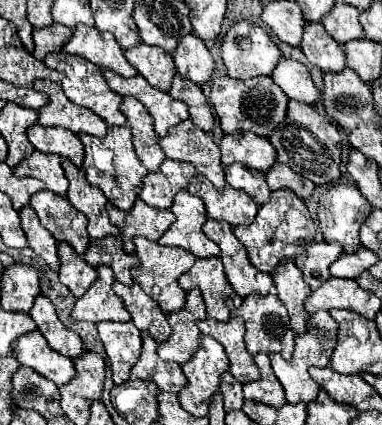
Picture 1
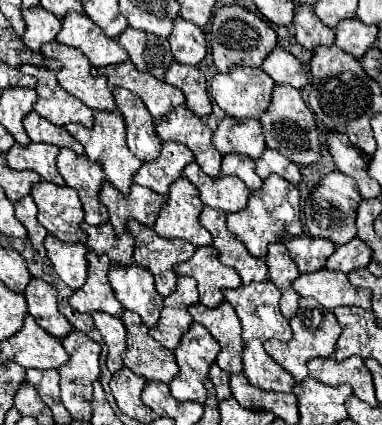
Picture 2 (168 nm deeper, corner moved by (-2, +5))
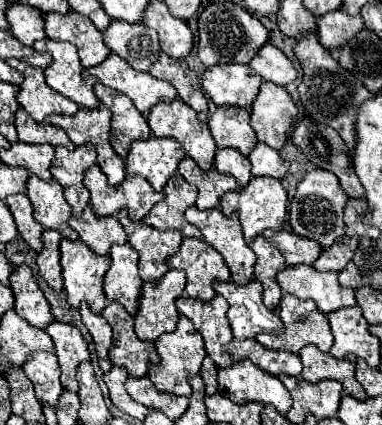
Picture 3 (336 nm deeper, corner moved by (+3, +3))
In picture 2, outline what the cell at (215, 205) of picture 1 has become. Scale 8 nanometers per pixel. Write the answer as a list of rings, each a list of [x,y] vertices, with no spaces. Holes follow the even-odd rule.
[[[196,163],[186,165],[184,169],[186,179],[190,179],[198,191],[204,205],[220,209],[224,213],[236,213],[248,205],[250,189],[238,177],[208,177]]]

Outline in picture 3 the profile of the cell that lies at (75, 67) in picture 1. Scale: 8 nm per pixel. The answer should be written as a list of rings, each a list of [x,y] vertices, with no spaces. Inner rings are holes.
[[[45,37],[41,41],[35,41],[33,47],[37,51],[49,51],[53,57],[51,65],[45,69],[45,81],[51,89],[69,97],[79,107],[93,109],[99,105],[93,93],[95,81],[81,77],[83,67],[79,63],[75,45],[63,43],[63,41],[51,41],[49,37]]]

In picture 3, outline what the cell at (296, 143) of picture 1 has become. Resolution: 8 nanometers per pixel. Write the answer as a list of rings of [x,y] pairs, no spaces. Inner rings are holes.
[[[263,81],[251,105],[251,127],[257,139],[273,149],[281,149],[289,133],[289,123],[295,117],[297,107],[289,93],[281,85]]]

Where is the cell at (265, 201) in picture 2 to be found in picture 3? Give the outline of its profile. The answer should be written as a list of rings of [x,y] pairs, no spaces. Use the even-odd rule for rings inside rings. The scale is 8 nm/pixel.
[[[251,177],[249,185],[237,187],[233,193],[223,193],[219,205],[225,211],[225,215],[231,215],[233,209],[237,211],[239,223],[243,227],[245,241],[251,243],[251,239],[255,239],[263,229],[275,229],[277,231],[277,229],[283,227],[285,215],[287,215],[287,191],[283,189],[279,179],[273,179],[273,177]]]

